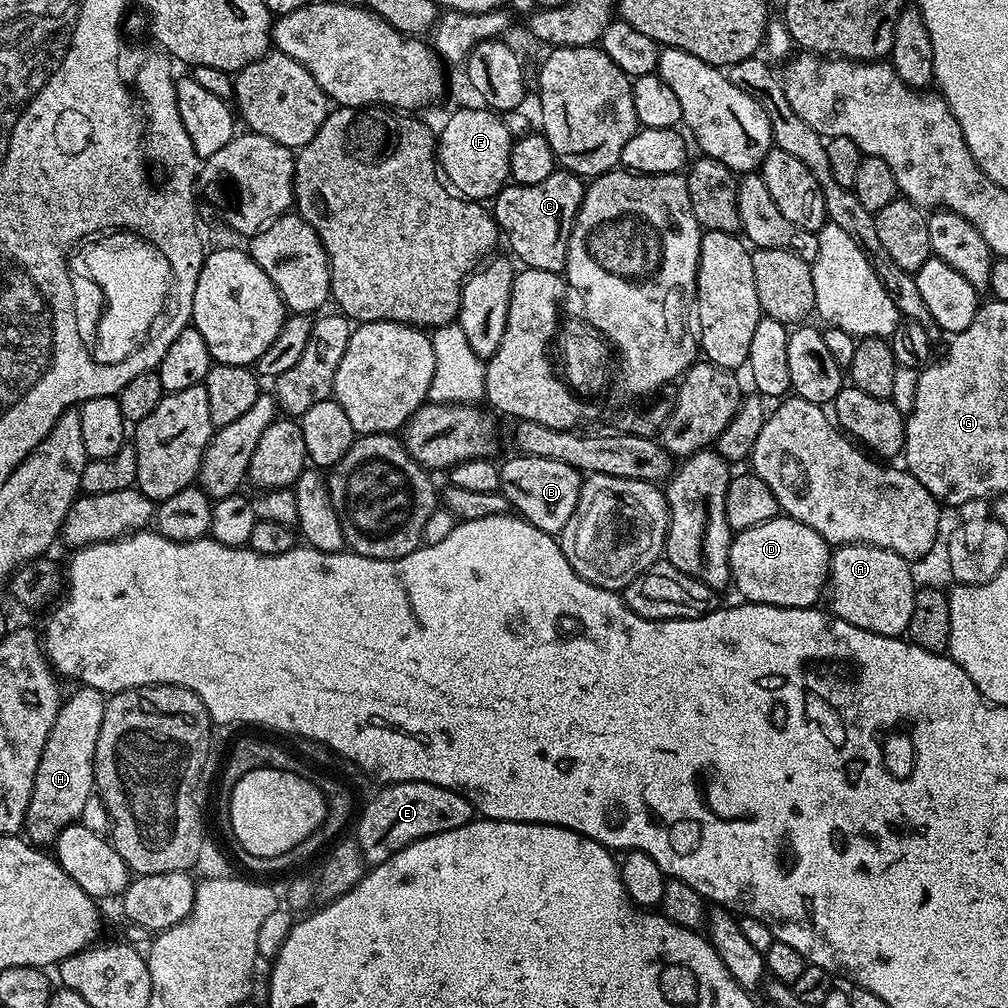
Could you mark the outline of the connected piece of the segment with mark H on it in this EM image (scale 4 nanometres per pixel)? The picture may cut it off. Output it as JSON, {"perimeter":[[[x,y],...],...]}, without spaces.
{"perimeter":[[[80,686],[77,689],[69,700],[67,697],[61,703],[38,762],[38,774],[34,778],[34,790],[30,794],[23,827],[27,839],[37,846],[51,845],[62,829],[77,823],[83,817],[80,815],[88,799],[94,796],[96,743],[104,721],[106,696],[93,688]]]}

